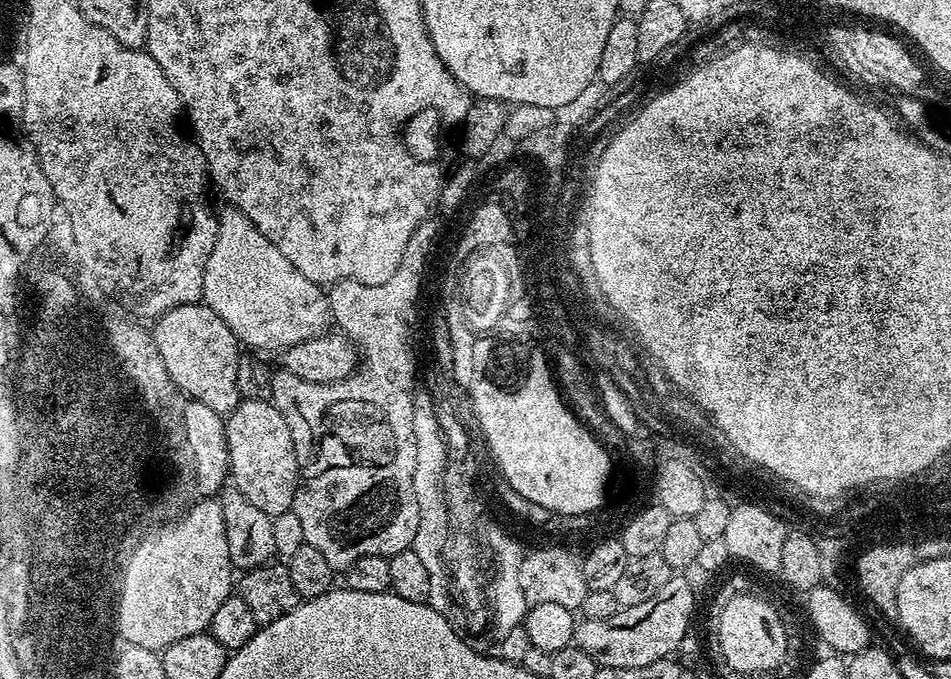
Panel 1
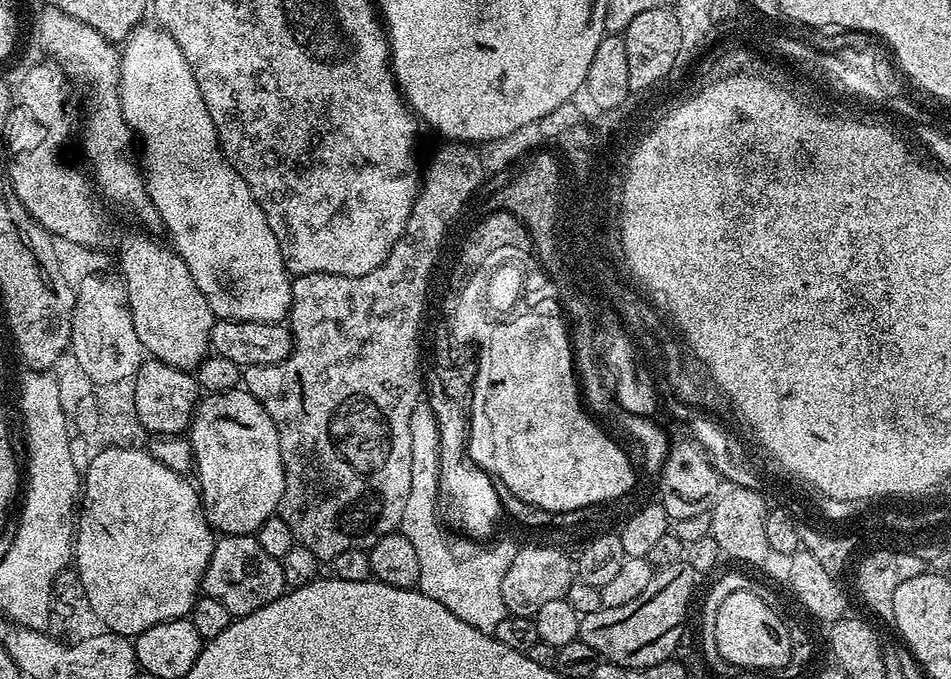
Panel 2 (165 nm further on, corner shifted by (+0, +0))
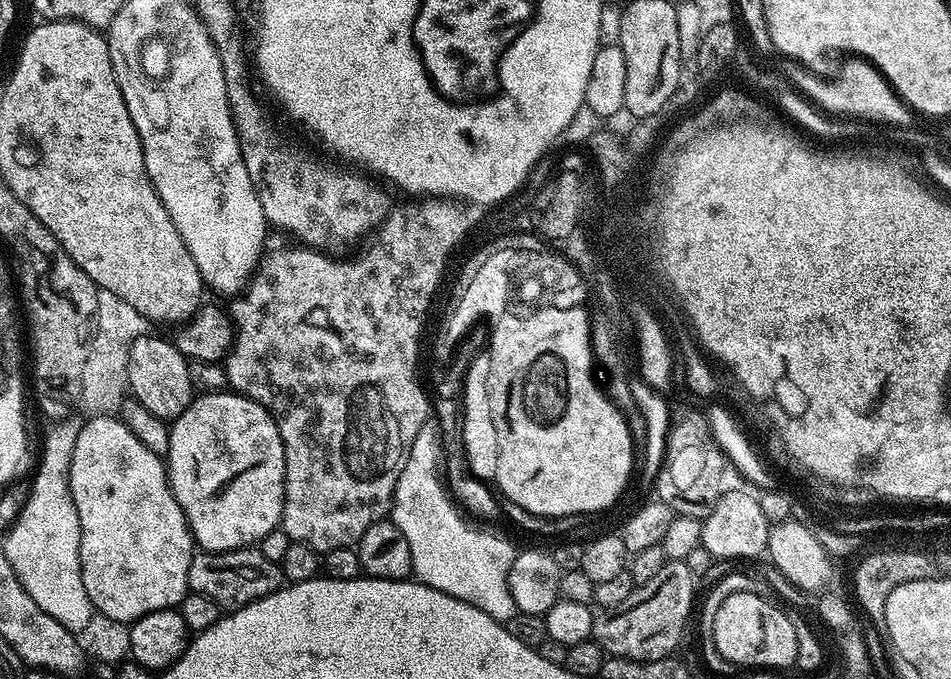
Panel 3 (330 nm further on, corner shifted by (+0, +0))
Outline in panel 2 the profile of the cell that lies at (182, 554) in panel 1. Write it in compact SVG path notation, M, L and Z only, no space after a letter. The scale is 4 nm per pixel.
M109 446L102 450L89 464L85 473L86 488L85 498L88 504L82 514L82 530L80 531L80 573L82 583L88 584L88 596L90 606L96 608L93 617L104 624L103 627L109 632L116 632L120 636L135 638L141 632L150 630L158 622L167 620L178 620L187 617L192 607L196 605L198 593L204 582L204 571L212 557L212 545L214 543L214 529L208 523L208 517L204 515L201 497L197 489L183 475L170 470L160 460L156 460L147 451L136 446Z

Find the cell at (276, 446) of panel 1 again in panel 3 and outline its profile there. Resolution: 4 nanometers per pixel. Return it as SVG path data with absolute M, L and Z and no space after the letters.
M231 390L205 392L197 395L193 399L192 405L177 420L171 421L168 429L166 471L168 485L172 488L178 506L188 519L188 529L192 532L192 539L205 552L228 552L232 548L256 546L259 545L262 538L266 538L266 534L270 534L270 530L281 527L284 514L284 443L272 415L261 404L251 400L249 396L241 396Z

